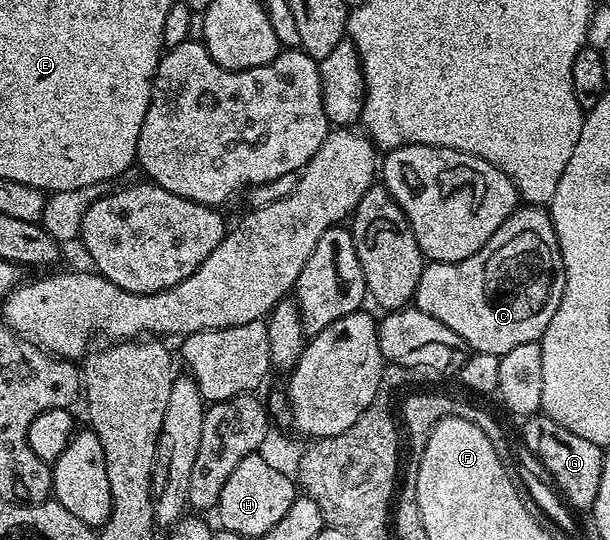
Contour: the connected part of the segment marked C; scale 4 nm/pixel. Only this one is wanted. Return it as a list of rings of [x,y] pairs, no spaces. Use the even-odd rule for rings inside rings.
[[[523,204],[473,256],[460,262],[428,261],[421,272],[413,306],[433,316],[433,320],[441,320],[447,328],[453,328],[461,336],[464,347],[474,353],[501,355],[521,344],[542,339],[549,320],[553,320],[553,312],[557,312],[557,304],[561,304],[566,283],[565,264],[550,213],[544,207]]]

